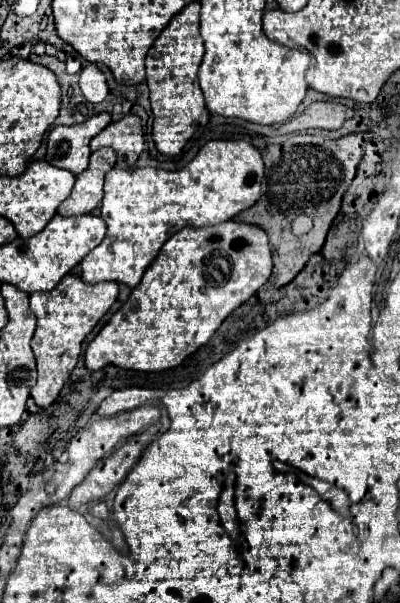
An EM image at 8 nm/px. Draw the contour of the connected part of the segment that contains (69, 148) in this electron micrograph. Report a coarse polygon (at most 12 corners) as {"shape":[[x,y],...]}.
{"shape":[[111,116],[53,128],[45,160],[81,174],[89,166],[91,138]]}

